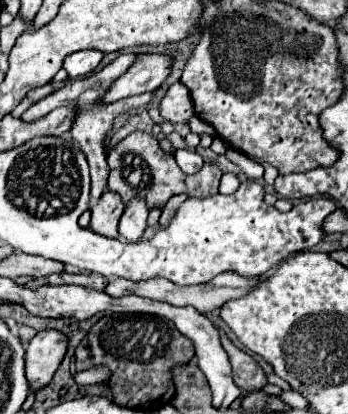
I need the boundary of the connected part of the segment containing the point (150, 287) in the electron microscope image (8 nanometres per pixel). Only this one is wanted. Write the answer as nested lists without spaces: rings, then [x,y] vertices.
[[[222,272],[216,278],[212,278],[210,282],[196,284],[196,286],[178,286],[178,284],[174,284],[170,280],[160,280],[160,278],[150,278],[150,280],[144,280],[144,282],[132,282],[132,280],[124,280],[124,278],[114,278],[106,286],[106,294],[114,296],[114,298],[120,298],[120,296],[126,296],[126,294],[138,294],[138,296],[162,300],[162,302],[168,302],[168,304],[174,304],[174,306],[194,306],[198,312],[206,314],[206,312],[212,312],[212,310],[220,308],[222,302],[242,298],[244,294],[254,290],[260,282],[262,282],[262,276],[242,276],[238,272]]]

